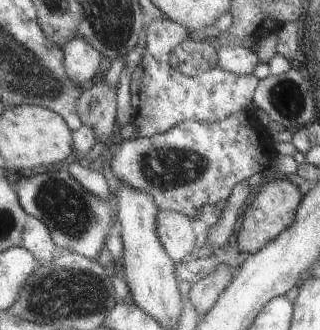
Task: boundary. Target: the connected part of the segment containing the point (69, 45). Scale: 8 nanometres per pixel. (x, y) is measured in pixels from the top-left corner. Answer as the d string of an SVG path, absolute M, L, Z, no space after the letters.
M81 37L69 39L62 47L62 65L66 75L79 85L83 81L93 81L98 67L102 65L102 56Z

